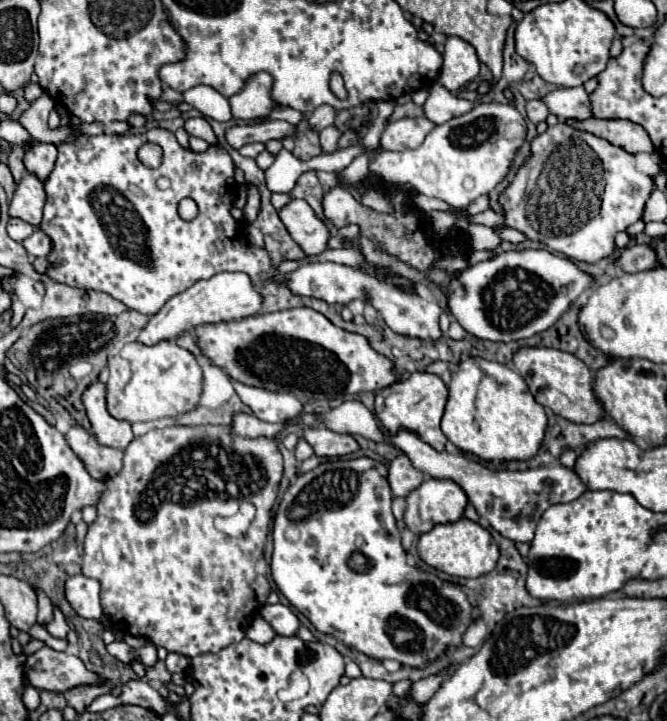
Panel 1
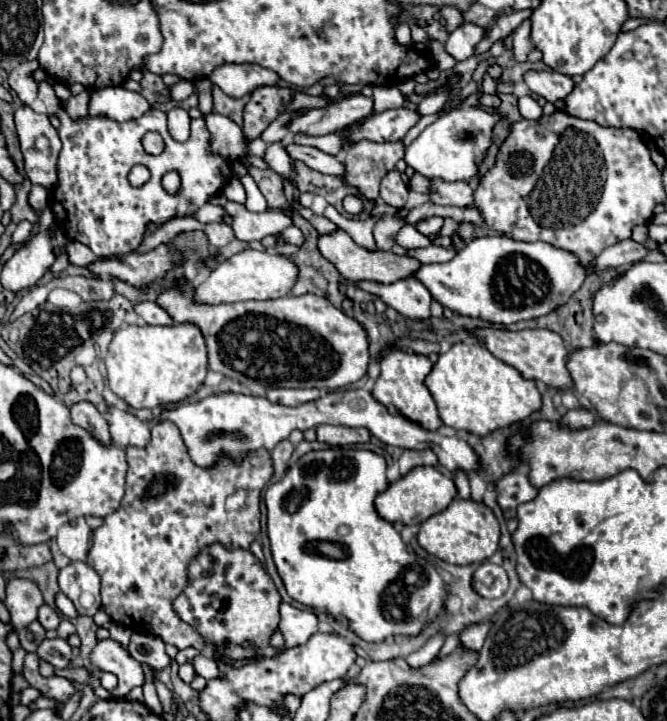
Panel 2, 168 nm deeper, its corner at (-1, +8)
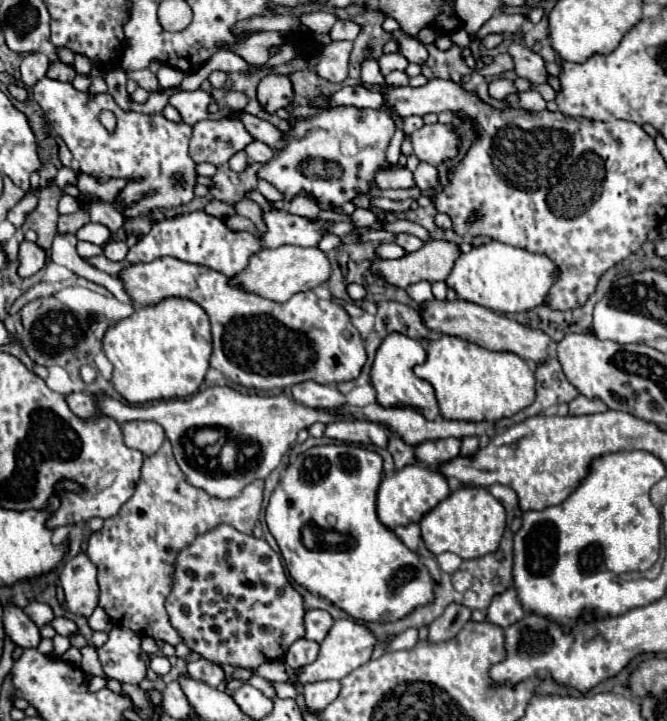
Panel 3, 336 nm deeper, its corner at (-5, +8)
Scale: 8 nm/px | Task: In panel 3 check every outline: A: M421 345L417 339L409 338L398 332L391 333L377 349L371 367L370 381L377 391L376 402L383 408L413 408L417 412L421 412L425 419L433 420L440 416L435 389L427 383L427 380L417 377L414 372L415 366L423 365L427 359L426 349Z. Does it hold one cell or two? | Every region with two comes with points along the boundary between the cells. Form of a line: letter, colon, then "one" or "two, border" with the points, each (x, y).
A: one

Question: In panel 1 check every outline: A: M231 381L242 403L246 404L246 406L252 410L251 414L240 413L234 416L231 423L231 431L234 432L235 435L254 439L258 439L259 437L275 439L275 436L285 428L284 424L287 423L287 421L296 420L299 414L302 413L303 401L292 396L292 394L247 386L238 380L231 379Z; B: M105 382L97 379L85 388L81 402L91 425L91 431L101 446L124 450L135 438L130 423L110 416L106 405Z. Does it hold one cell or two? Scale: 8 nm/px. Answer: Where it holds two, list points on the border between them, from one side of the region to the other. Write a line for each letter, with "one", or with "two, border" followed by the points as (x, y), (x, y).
A: two, border (251, 414), (253, 413), (259, 419), (269, 422), (281, 422), (283, 424)
B: one

